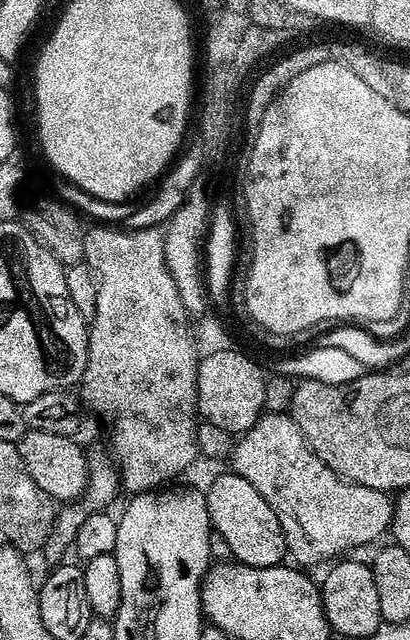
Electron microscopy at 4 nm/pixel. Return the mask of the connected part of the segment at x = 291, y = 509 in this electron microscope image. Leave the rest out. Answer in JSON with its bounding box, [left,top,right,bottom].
[228,413,394,564]

